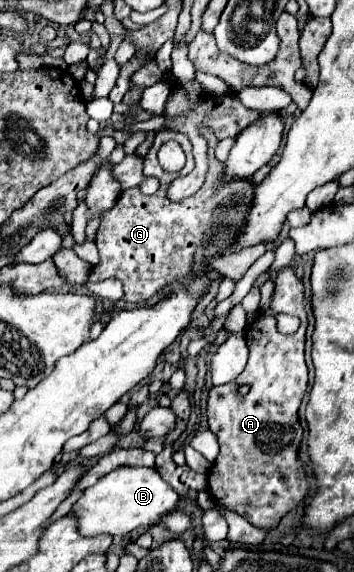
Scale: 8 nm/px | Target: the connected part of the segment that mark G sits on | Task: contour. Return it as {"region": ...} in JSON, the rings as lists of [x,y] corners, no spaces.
{"region":[[[201,124],[200,129],[208,142],[209,158],[209,170],[203,186],[191,198],[181,202],[171,202],[165,196],[169,182],[177,178],[179,172],[173,174],[165,172],[157,162],[157,152],[165,142],[175,140],[187,154],[189,158],[187,168],[191,168],[191,142],[179,132],[158,131],[155,144],[145,158],[145,176],[155,176],[161,182],[161,186],[151,196],[145,196],[139,190],[125,190],[119,196],[115,208],[101,218],[95,238],[101,262],[91,270],[89,282],[119,278],[125,290],[123,300],[139,304],[149,300],[155,292],[159,292],[167,284],[201,272],[207,266],[205,258],[221,256],[223,252],[229,250],[231,242],[243,228],[255,186],[249,180],[231,182],[231,186],[219,186],[219,174],[223,172],[223,162],[217,162],[213,154],[217,146],[217,138],[207,125]]]}

